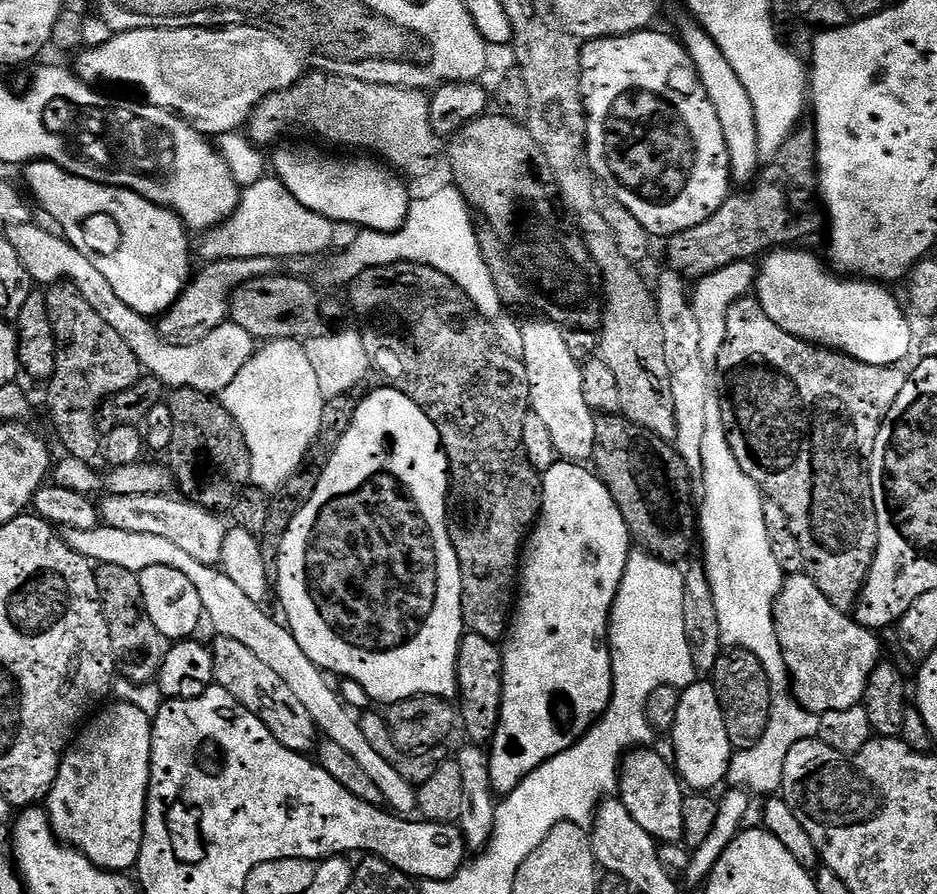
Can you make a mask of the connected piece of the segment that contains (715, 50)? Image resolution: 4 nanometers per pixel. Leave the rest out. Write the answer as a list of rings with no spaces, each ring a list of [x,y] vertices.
[[[689,22],[684,28],[682,43],[694,62],[696,72],[700,76],[710,102],[714,102],[714,110],[718,110],[718,120],[722,122],[726,146],[730,150],[732,179],[737,185],[748,183],[751,185],[757,179],[756,167],[762,159],[760,139],[754,118],[754,102],[750,102],[750,94],[746,94],[746,86],[742,86],[738,74],[734,72],[734,66],[730,66],[730,62],[726,60],[726,54],[717,46],[714,38],[705,28],[695,22]]]

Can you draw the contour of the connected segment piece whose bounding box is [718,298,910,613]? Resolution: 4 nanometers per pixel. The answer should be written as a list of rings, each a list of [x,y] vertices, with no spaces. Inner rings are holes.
[[[741,298],[733,302],[728,311],[726,322],[726,338],[718,353],[720,359],[720,376],[728,387],[728,392],[736,396],[736,417],[727,421],[728,441],[730,450],[734,450],[734,458],[754,478],[765,497],[771,498],[782,506],[782,514],[788,519],[788,529],[793,532],[798,542],[798,550],[802,550],[804,559],[803,571],[830,598],[830,602],[838,609],[851,613],[855,609],[857,600],[864,583],[868,581],[868,571],[876,557],[878,546],[878,518],[874,510],[874,498],[872,497],[872,483],[870,482],[870,470],[872,469],[872,455],[874,454],[874,442],[878,438],[878,430],[894,402],[898,402],[898,394],[902,394],[902,386],[906,386],[910,375],[907,363],[901,362],[890,366],[870,366],[866,362],[858,362],[852,356],[846,356],[839,350],[821,348],[818,344],[810,344],[806,340],[799,340],[797,336],[786,334],[762,310],[759,300],[755,298]]]

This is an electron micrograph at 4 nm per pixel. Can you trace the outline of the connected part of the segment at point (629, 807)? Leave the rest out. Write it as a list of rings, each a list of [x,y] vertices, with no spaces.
[[[640,746],[623,757],[618,773],[619,803],[627,810],[629,818],[642,826],[642,830],[646,830],[646,834],[650,834],[653,840],[660,844],[680,844],[684,840],[686,788],[673,765],[669,761],[667,764],[652,750],[651,747]]]

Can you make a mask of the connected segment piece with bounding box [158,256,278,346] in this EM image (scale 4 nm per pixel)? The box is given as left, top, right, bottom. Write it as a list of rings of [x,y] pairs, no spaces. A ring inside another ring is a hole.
[[[255,256],[254,258],[230,258],[205,263],[200,273],[189,279],[179,298],[158,320],[158,331],[164,340],[174,346],[190,346],[202,342],[218,326],[222,326],[230,316],[230,301],[233,292],[246,282],[263,276],[277,275],[277,257]]]

